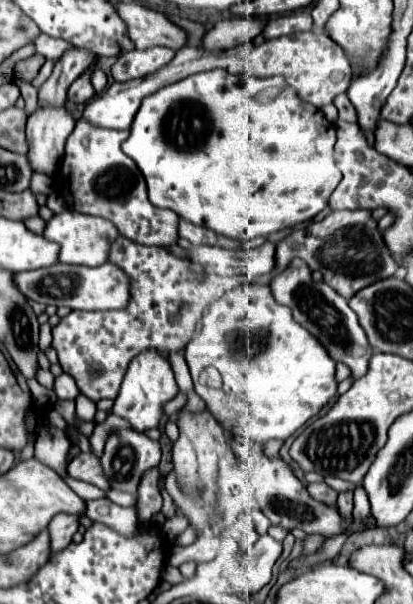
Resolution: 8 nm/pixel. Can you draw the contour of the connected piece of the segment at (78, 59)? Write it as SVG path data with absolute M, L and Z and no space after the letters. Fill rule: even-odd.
M72 47L64 51L64 55L56 61L50 79L40 87L38 101L52 101L52 105L66 103L66 91L80 73L84 73L96 61L96 53L88 53L88 49Z

